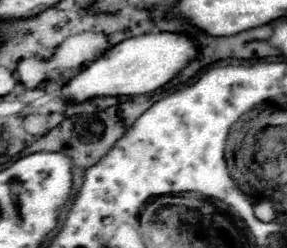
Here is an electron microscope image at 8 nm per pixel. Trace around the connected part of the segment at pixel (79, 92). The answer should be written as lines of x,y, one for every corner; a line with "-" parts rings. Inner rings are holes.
146,33
130,37
114,47
110,47
102,57
92,61
62,87
62,97
66,103
84,103
94,97
122,97
122,95
142,95
156,91
166,85
180,69
184,69
190,59
198,53
196,43
188,35
180,33

